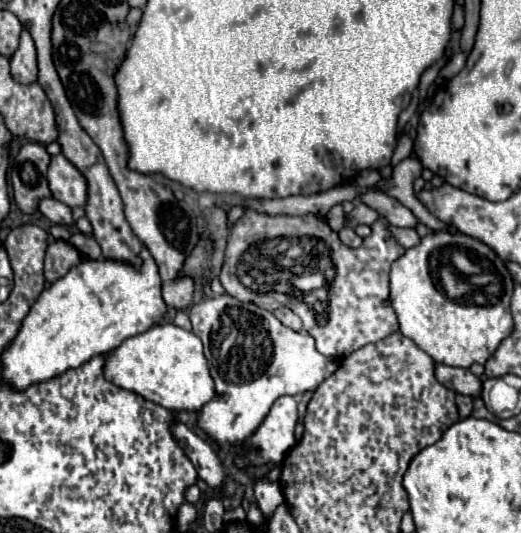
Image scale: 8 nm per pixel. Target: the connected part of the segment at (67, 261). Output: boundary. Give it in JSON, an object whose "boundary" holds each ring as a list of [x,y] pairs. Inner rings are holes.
{"boundary":[[[54,240],[48,244],[46,262],[44,262],[44,276],[48,282],[56,282],[62,278],[74,264],[82,260],[82,254],[66,240]]]}

